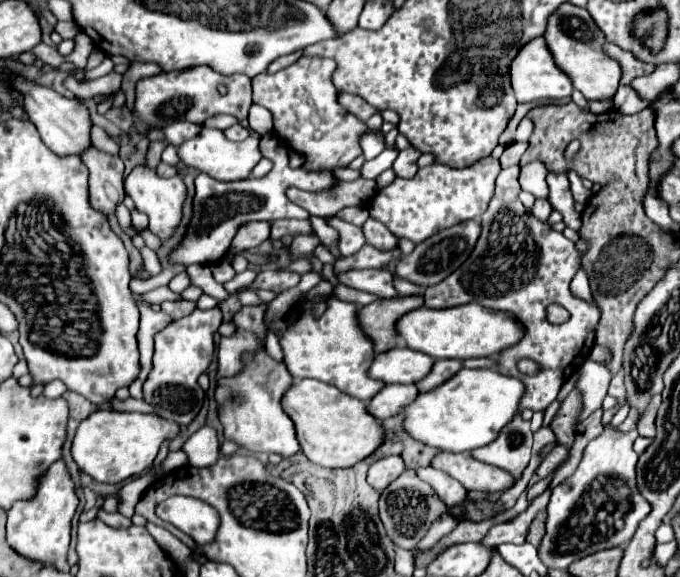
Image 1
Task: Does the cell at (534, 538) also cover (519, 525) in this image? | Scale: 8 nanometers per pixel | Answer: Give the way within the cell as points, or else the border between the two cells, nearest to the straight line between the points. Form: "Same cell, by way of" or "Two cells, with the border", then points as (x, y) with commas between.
Two cells, with the border (526, 542), (527, 532), (530, 528), (530, 525), (532, 524), (532, 521), (541, 512), (545, 512)

